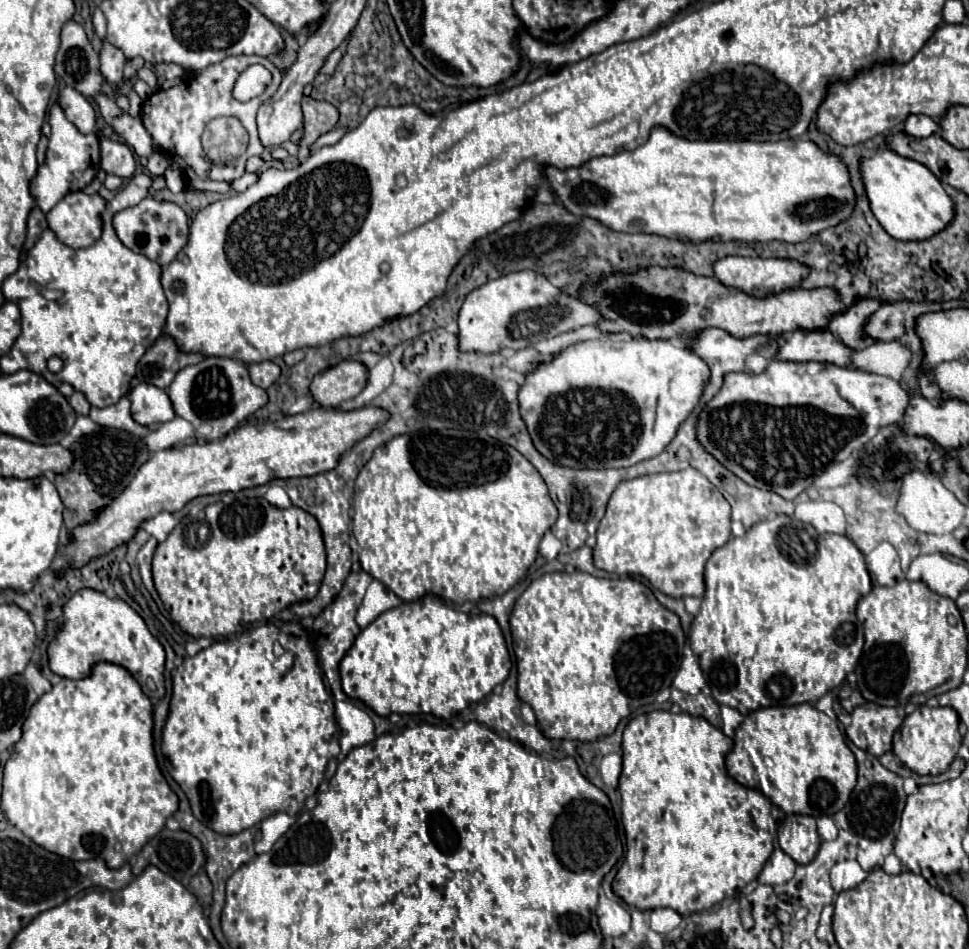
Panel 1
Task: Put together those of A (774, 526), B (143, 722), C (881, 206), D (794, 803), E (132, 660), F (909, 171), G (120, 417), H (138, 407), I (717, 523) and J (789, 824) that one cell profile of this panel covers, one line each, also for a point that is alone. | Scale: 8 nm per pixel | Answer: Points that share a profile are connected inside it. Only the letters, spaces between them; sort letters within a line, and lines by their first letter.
A
B
C F
D
E
G
H
I
J

